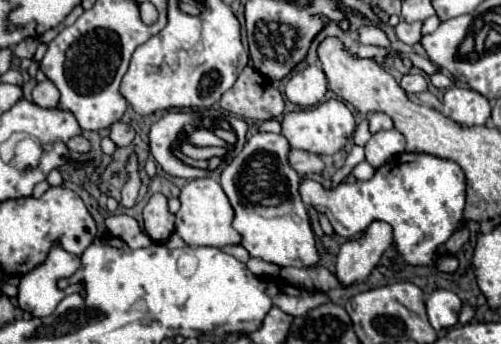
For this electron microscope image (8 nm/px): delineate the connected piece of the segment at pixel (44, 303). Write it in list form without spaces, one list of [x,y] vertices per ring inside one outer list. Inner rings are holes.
[[[54,245],[46,263],[32,269],[18,283],[16,299],[18,299],[20,309],[24,309],[36,317],[50,315],[54,311],[54,305],[58,305],[58,301],[62,301],[62,297],[66,297],[66,291],[62,291],[58,287],[58,283],[62,279],[68,279],[78,269],[78,265],[80,265],[78,257],[66,253],[64,249],[58,249],[58,245]]]

